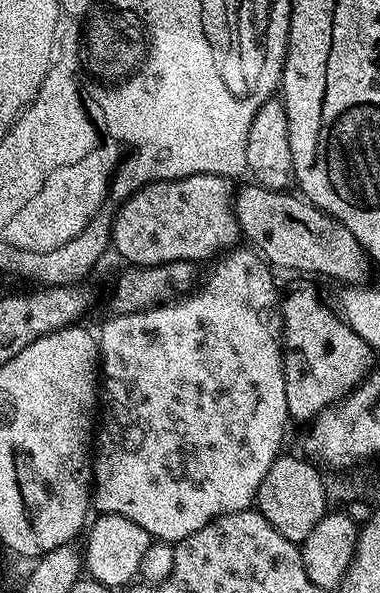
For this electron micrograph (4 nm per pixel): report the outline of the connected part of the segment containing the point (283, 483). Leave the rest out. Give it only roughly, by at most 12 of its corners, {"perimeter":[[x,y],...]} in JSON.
{"perimeter":[[279,454],[256,509],[301,545],[328,514],[323,472]]}

